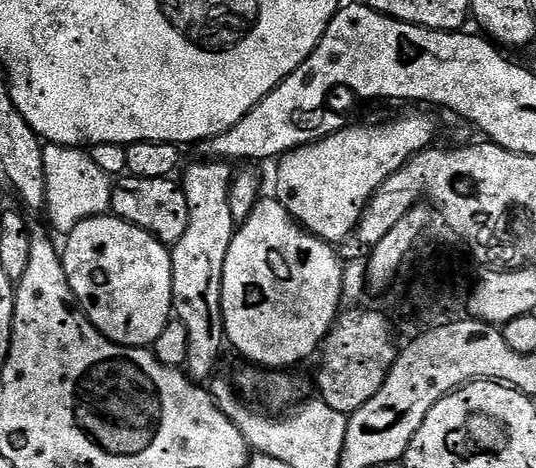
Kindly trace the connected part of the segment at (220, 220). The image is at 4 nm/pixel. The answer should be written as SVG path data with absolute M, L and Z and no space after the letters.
M201 160L194 166L186 165L185 178L180 179L181 189L187 196L187 212L189 213L189 223L187 232L172 243L171 253L173 256L173 271L171 280L173 281L173 305L172 313L176 321L183 324L187 330L187 360L185 366L187 373L194 382L205 384L214 377L213 369L217 366L217 357L221 354L221 349L226 349L227 339L225 336L225 321L223 320L223 268L227 260L227 252L231 248L231 240L235 233L235 223L231 216L231 204L229 203L229 188L233 183L235 173L234 167L224 160Z

